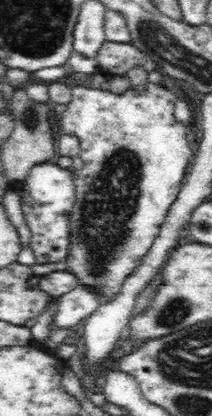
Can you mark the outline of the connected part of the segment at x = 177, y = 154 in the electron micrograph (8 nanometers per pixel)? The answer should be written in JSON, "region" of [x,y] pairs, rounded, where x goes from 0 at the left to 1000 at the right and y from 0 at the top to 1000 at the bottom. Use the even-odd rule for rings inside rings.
{"region":[[[703,202],[689,214],[693,221],[637,221],[637,216],[604,214],[580,224],[580,231],[552,231],[542,224],[495,221],[472,212],[429,214],[392,204],[349,207],[335,214],[335,245],[311,250],[311,264],[292,269],[283,286],[297,317],[373,334],[373,373],[392,385],[392,401],[344,411],[358,478],[344,510],[335,510],[330,615],[316,618],[307,635],[335,656],[363,666],[368,683],[415,688],[415,692],[462,702],[491,716],[486,726],[524,724],[561,707],[590,668],[637,656],[675,620],[689,620],[722,577],[755,563],[759,543],[778,536],[788,514],[840,476],[849,447],[868,440],[887,418],[892,385],[910,380],[910,361],[901,361],[901,351],[873,332],[873,303],[854,293],[825,293],[825,279],[816,279],[816,255],[835,245],[835,231],[797,216],[778,216],[769,204]]]}

